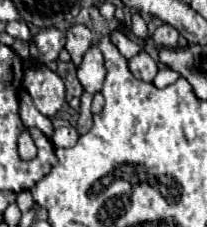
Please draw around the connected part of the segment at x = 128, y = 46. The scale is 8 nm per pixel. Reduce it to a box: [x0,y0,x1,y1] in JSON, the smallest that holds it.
[111,29,141,59]

